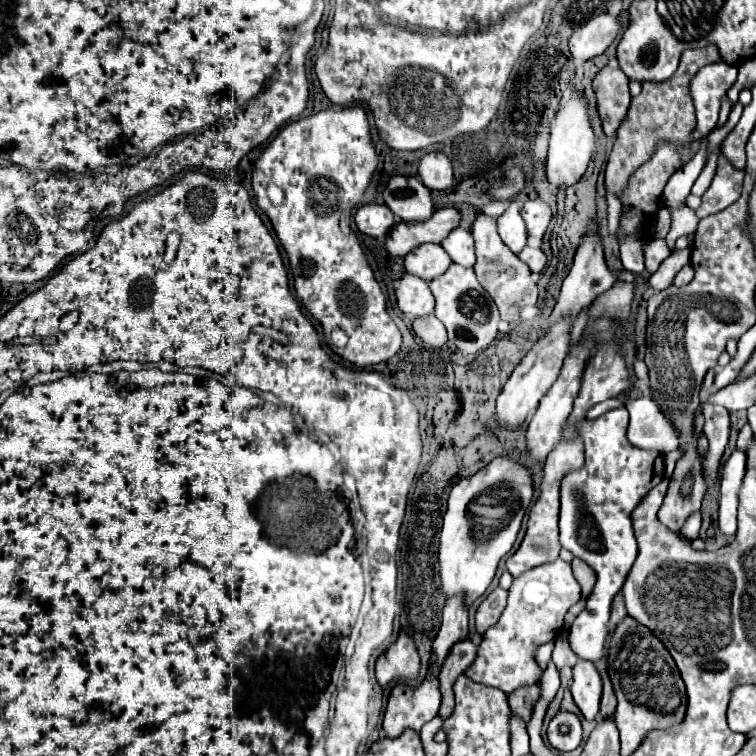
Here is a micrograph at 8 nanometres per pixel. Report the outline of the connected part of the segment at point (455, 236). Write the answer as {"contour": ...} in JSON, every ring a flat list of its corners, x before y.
{"contour":[[462,228,452,230,444,238,442,248,450,254,450,258,456,264,460,264,464,268,472,268,474,262,476,262,476,256,474,256,474,240,472,240,470,230,462,230]]}

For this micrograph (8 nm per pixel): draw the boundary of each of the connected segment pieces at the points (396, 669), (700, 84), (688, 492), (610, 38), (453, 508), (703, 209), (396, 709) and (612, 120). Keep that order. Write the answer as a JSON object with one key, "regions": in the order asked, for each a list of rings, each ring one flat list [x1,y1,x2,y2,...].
{"regions":[[[400,632,398,640,378,658,376,662,376,680,382,688,390,682,416,682,420,672,420,658,412,638]],[[716,62,710,66,704,66,692,80,692,98,696,106,696,116,698,116,698,128,692,146,698,150,700,140,714,130,718,122,718,112,720,112,720,100,722,96,732,88,736,82,738,68]],[[688,446,686,456,676,464,666,498,658,512,658,520,680,538,684,538,682,534,684,522,688,520,690,514,700,510,706,492,704,476,700,476,700,466,696,464,696,456,698,456,696,448]],[[604,12,592,18,582,28,576,28,576,32,570,38,570,52,574,58,588,60,598,54,602,54,616,38,620,30,620,18]],[[494,458,486,468,454,484,448,496,444,526,440,530,438,564,442,592,448,598,460,596,472,604,490,586,498,562,508,554,520,532,522,518,532,500,530,472,510,458]],[[720,156,716,176,710,188,704,192,702,204,696,210,696,216,704,218,710,214,716,214,716,210,724,210,732,202,736,202,742,192,742,178,744,178,744,170,732,168,732,164,728,164,728,160]],[[426,680,416,686,398,684,392,688,388,708,384,714,384,736,396,738,404,730,420,732,420,728,438,716,440,710,440,690,438,680]],[[608,64,594,78,594,92,598,98,598,112,604,132,614,138,630,108,628,78,616,64]]]}

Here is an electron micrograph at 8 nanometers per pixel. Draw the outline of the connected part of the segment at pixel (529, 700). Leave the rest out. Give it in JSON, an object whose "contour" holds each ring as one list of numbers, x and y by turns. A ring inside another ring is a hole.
{"contour":[[540,682,532,684,532,686,522,686,508,696,508,704,510,704,512,714,522,718,524,724,528,724,528,720,532,718,532,710,538,700,540,700]]}

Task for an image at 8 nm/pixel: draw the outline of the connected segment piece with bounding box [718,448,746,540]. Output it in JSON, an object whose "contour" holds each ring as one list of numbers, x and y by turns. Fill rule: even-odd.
{"contour":[[736,448,732,456,726,460,722,466,722,482,720,482,720,532,730,540,736,534,736,492,740,488,740,480,744,478,744,464,746,464,746,454]]}

